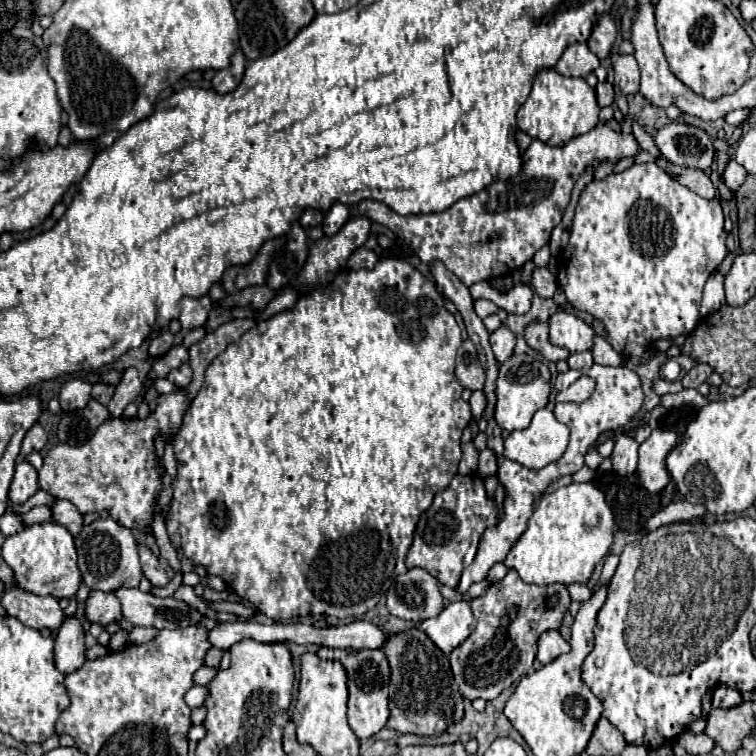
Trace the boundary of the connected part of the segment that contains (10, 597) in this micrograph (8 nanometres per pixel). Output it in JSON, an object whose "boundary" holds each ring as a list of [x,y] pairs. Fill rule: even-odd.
{"boundary":[[[19,587],[7,589],[1,599],[1,605],[11,617],[17,617],[23,625],[31,629],[57,631],[67,619],[55,597],[39,597]]]}

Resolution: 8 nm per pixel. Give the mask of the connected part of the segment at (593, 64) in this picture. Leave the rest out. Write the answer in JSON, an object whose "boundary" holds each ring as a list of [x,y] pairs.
{"boundary":[[[571,43],[555,65],[555,69],[567,77],[587,77],[587,73],[595,71],[597,67],[599,59],[587,47],[587,43]]]}

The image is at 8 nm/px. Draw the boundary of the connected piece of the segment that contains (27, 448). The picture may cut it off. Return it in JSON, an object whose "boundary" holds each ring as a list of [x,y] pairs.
{"boundary":[[[35,423],[35,425],[29,429],[29,433],[25,435],[25,439],[23,439],[21,455],[27,457],[27,455],[33,453],[33,451],[41,451],[41,447],[43,447],[45,443],[47,443],[47,435],[45,435],[45,431],[43,431],[43,427],[41,427],[39,423]]]}

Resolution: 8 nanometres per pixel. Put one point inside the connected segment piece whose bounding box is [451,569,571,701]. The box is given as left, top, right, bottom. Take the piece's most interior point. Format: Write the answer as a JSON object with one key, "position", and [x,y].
{"position":[511,614]}

